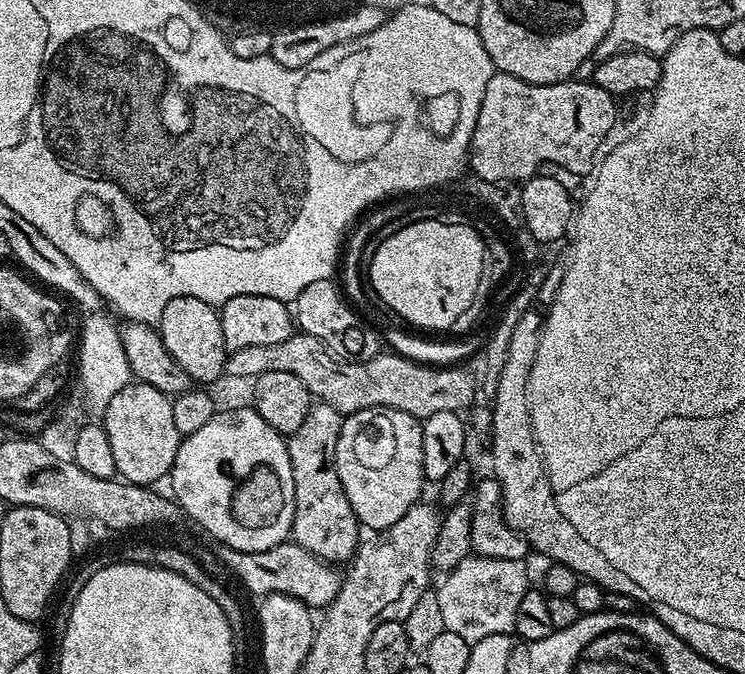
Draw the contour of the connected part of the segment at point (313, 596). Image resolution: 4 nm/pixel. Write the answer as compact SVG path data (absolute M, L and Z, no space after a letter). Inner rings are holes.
M285 542L278 546L270 546L270 550L257 552L239 552L230 546L220 544L220 560L240 579L240 584L256 598L270 594L286 594L290 598L300 600L306 607L323 610L328 607L340 589L341 573L336 573L331 563L319 560L310 550L298 546L295 542Z

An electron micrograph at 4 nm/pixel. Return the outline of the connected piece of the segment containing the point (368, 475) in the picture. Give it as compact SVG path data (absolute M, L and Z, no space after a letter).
M372 408L349 412L343 417L338 446L336 447L336 469L342 478L342 490L354 510L357 521L365 529L379 530L394 526L406 510L410 510L421 499L420 491L426 487L422 470L422 430L421 421L410 414L393 408Z

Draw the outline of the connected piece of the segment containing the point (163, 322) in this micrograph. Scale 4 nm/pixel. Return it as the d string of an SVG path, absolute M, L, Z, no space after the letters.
M170 298L162 310L158 331L170 358L178 362L178 366L182 366L197 385L212 386L208 384L225 375L229 351L222 338L220 313L213 305L202 302L202 298Z

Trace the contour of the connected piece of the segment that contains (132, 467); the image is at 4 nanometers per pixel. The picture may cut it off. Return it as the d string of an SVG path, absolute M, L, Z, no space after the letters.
M129 382L122 390L118 390L118 394L114 394L114 398L110 398L110 402L105 406L102 427L106 430L106 438L110 438L110 450L114 453L117 473L128 483L156 486L163 476L165 479L171 473L182 437L178 426L174 426L172 402L165 392L149 384Z

